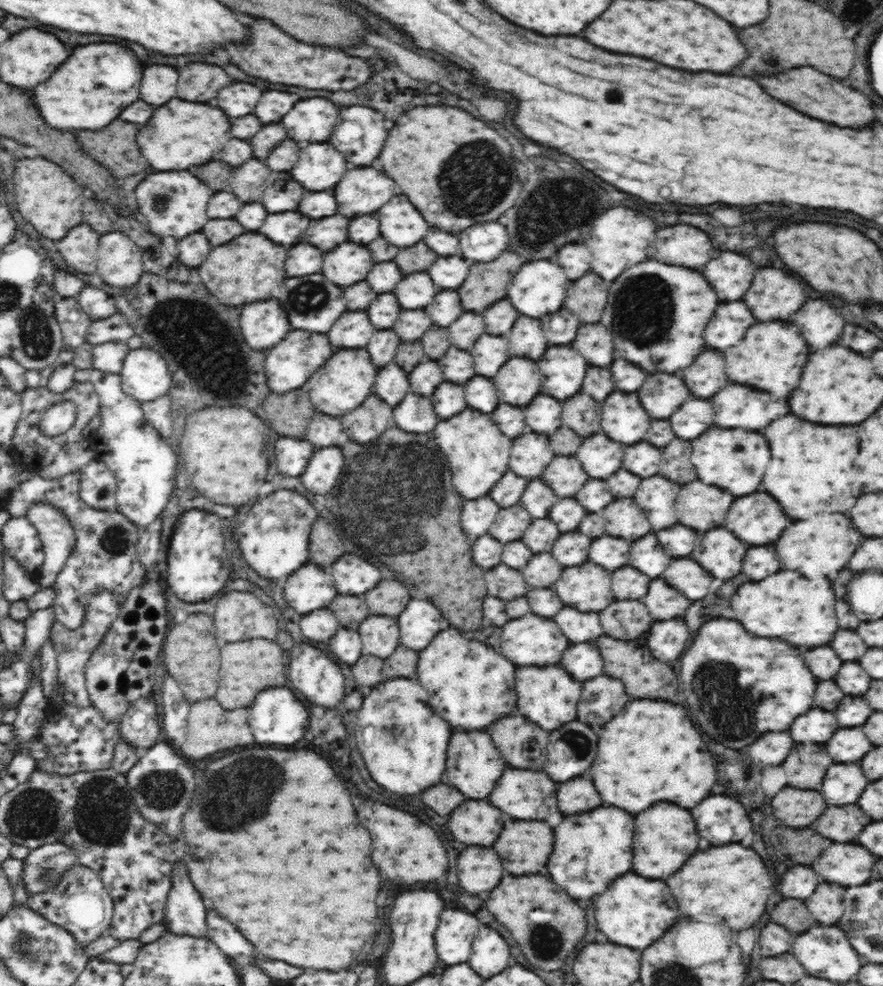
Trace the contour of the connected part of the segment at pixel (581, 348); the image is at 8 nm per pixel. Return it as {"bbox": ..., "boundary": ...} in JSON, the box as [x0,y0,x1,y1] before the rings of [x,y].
{"bbox":[572,324,614,366],"boundary":[[[588,324],[578,330],[576,340],[572,346],[586,358],[592,366],[610,366],[612,364],[612,352],[614,352],[614,338],[602,324]]]}

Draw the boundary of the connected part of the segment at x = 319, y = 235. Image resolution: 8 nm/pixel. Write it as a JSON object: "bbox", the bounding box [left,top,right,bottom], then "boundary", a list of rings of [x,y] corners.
{"bbox":[308,214,348,250],"boundary":[[[334,214],[330,218],[312,220],[308,226],[308,242],[320,250],[332,250],[338,244],[348,240],[348,220],[340,214]]]}

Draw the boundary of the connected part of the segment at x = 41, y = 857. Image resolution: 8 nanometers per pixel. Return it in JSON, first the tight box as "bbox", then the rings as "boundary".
{"bbox":[21,843,78,894],"boundary":[[[57,843],[32,849],[22,861],[21,878],[25,882],[26,890],[29,894],[38,894],[54,888],[60,876],[78,863],[78,858],[74,848]]]}

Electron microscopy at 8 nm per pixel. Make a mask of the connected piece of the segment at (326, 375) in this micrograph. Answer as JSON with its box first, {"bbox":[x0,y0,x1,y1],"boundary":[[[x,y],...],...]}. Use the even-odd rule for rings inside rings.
{"bbox":[304,350,376,416],"boundary":[[[340,350],[336,352],[316,374],[312,374],[310,380],[306,380],[304,390],[310,394],[309,399],[319,413],[328,416],[340,416],[348,410],[358,408],[372,392],[376,376],[376,366],[370,362],[368,352],[362,350]]]}

